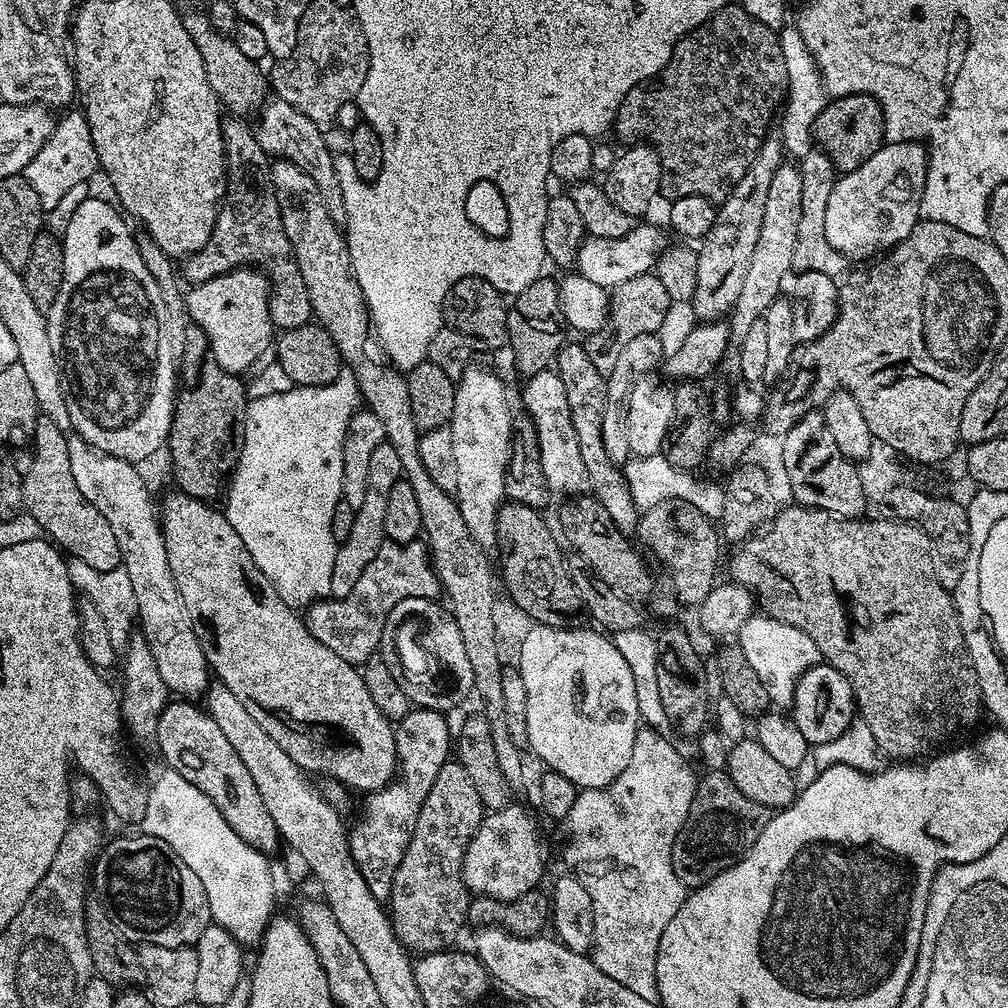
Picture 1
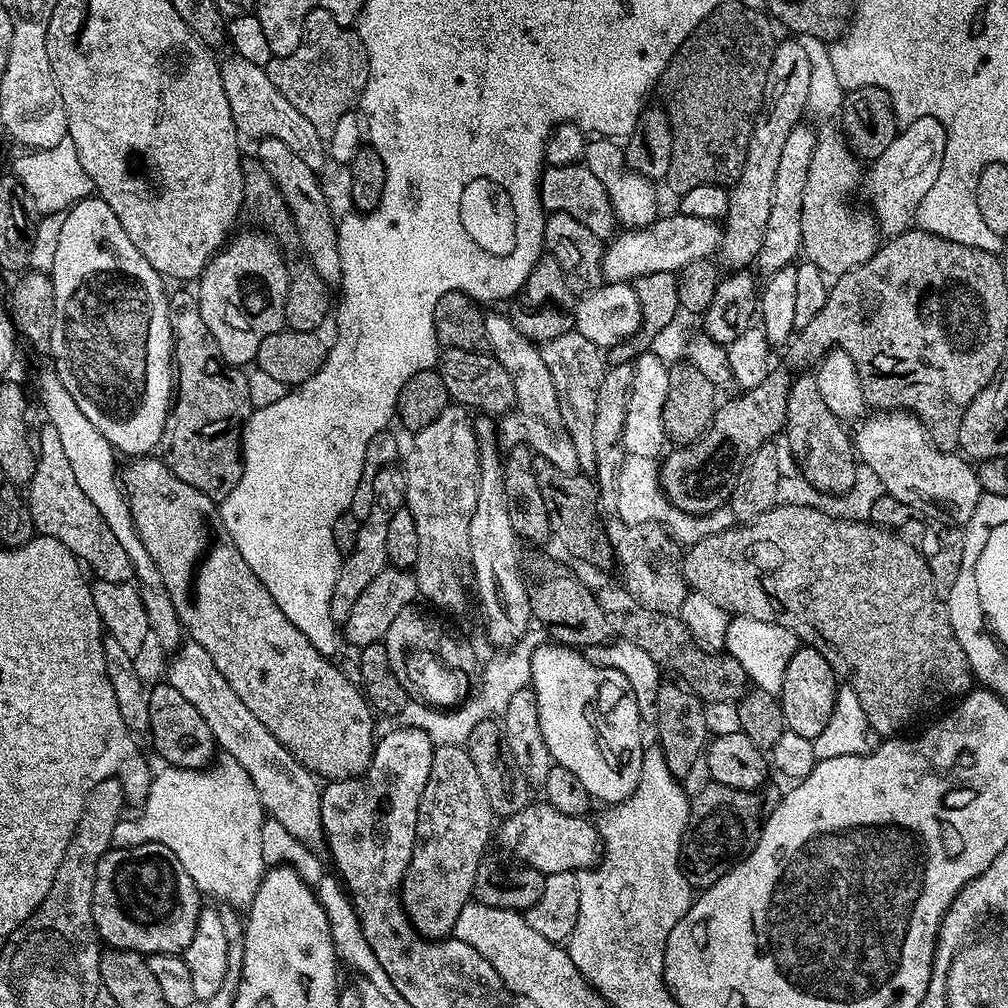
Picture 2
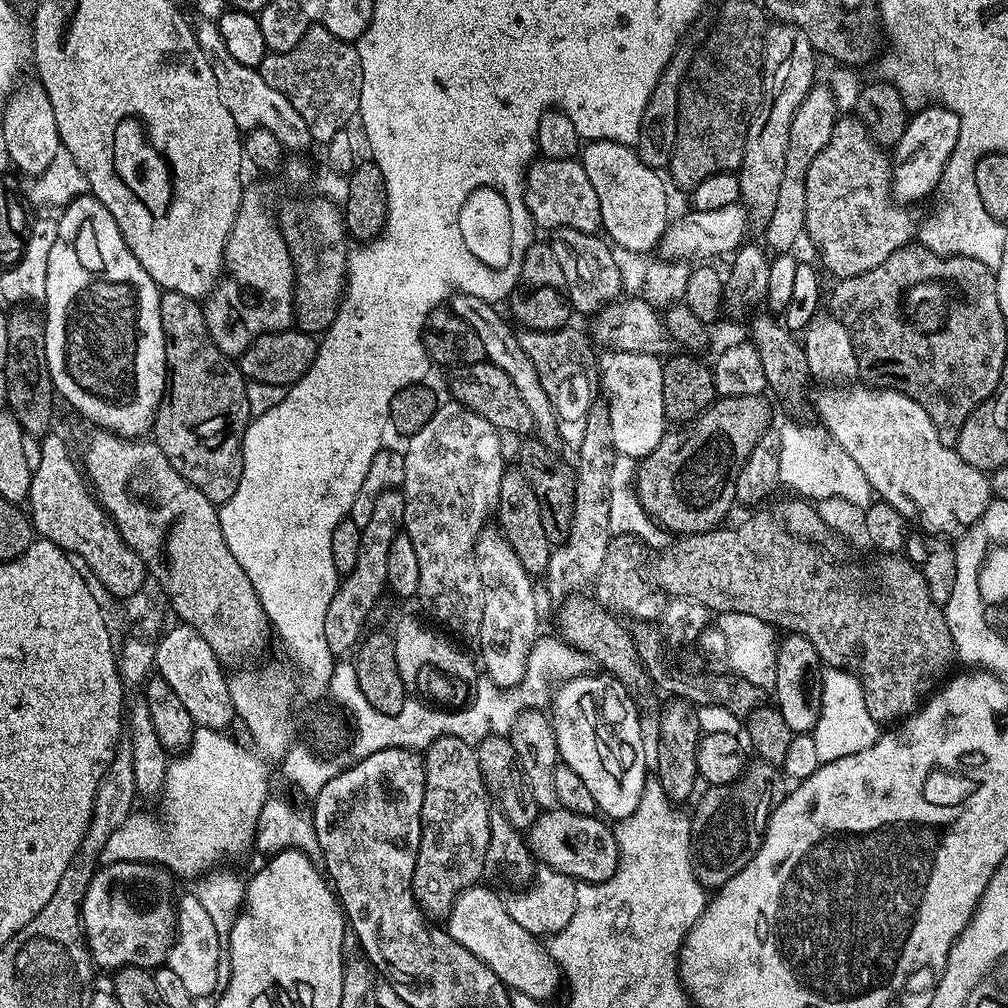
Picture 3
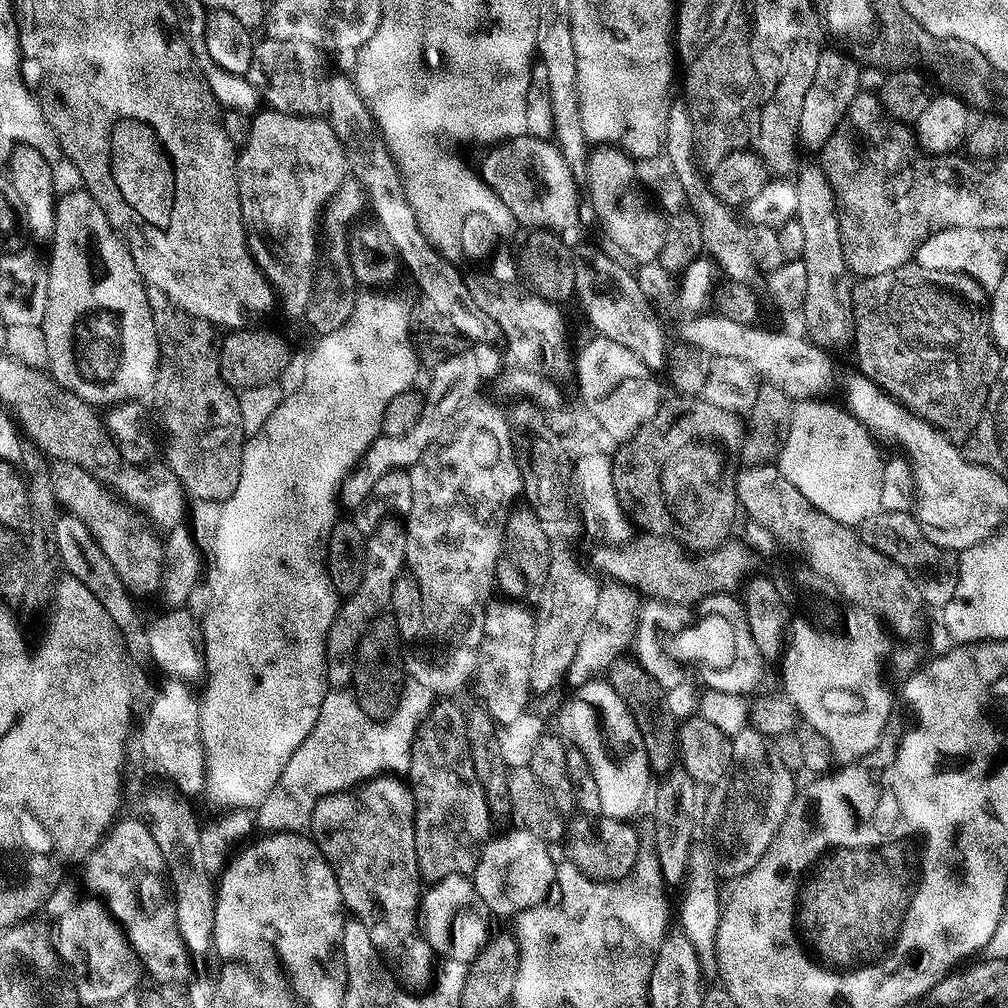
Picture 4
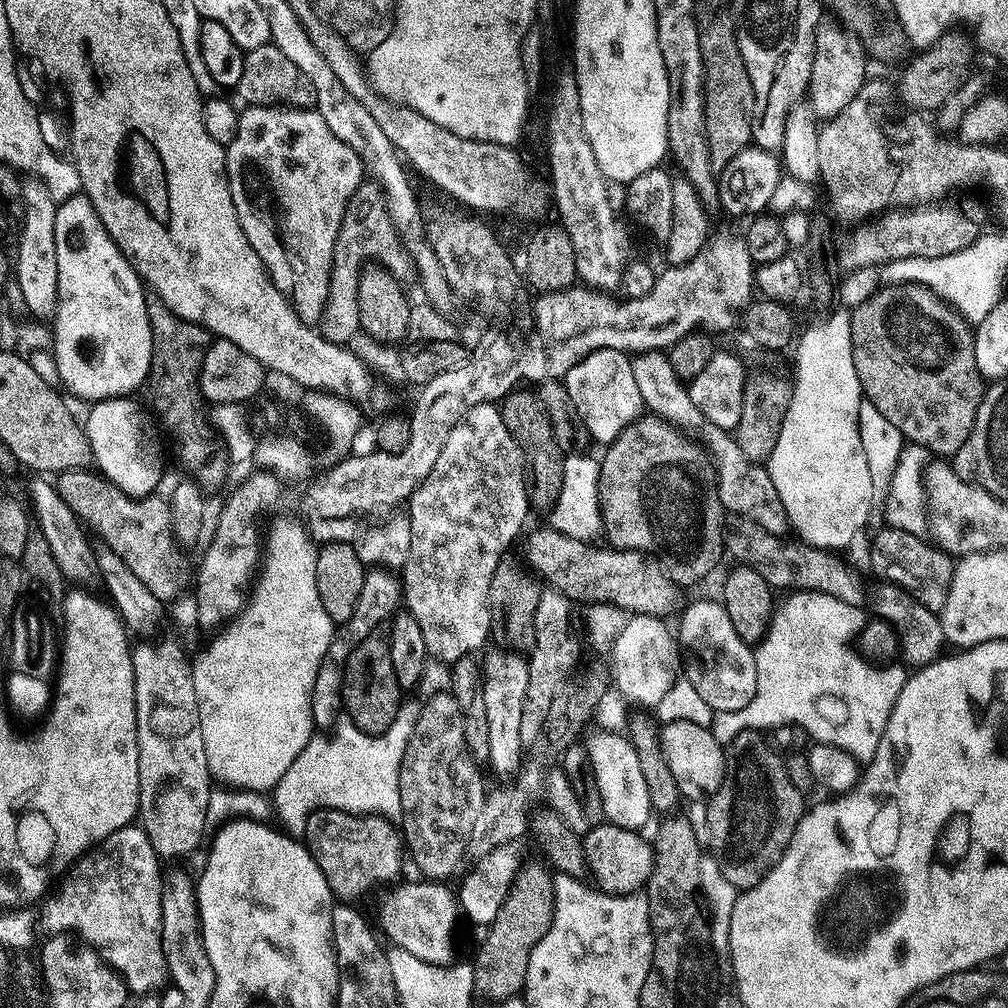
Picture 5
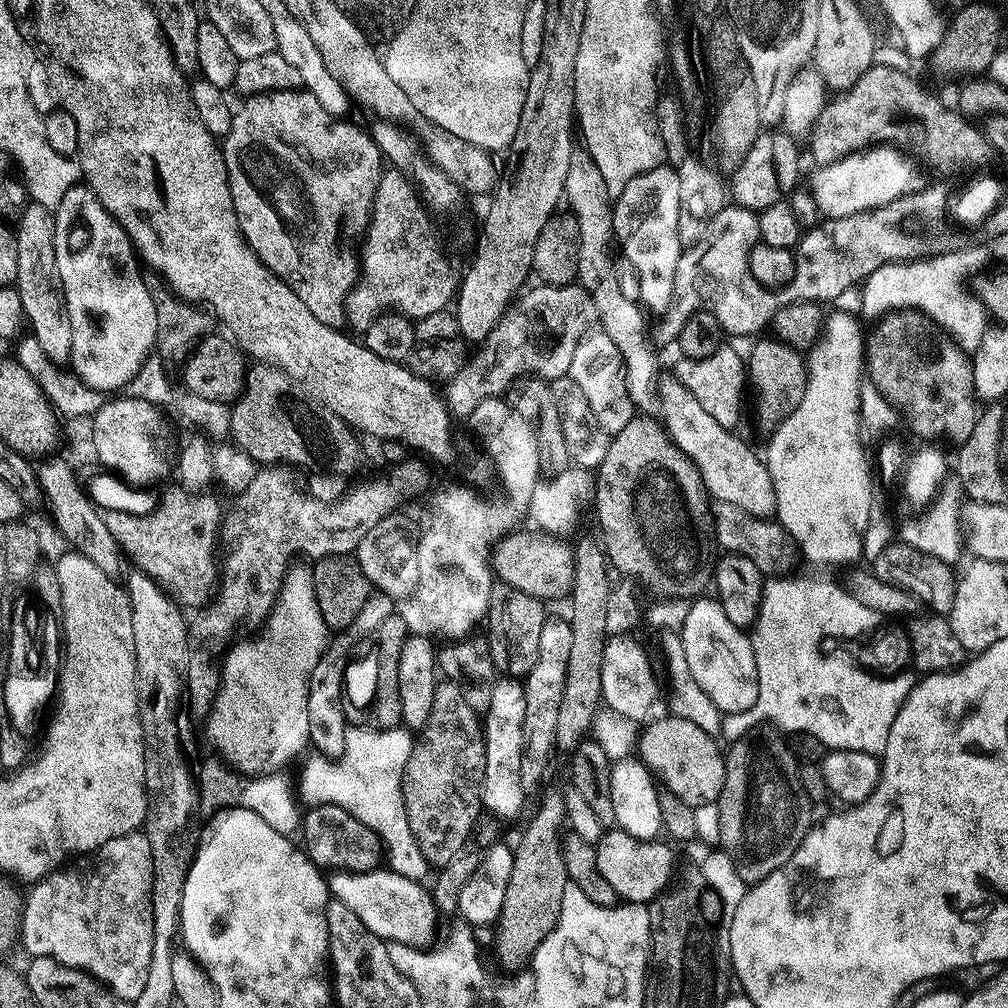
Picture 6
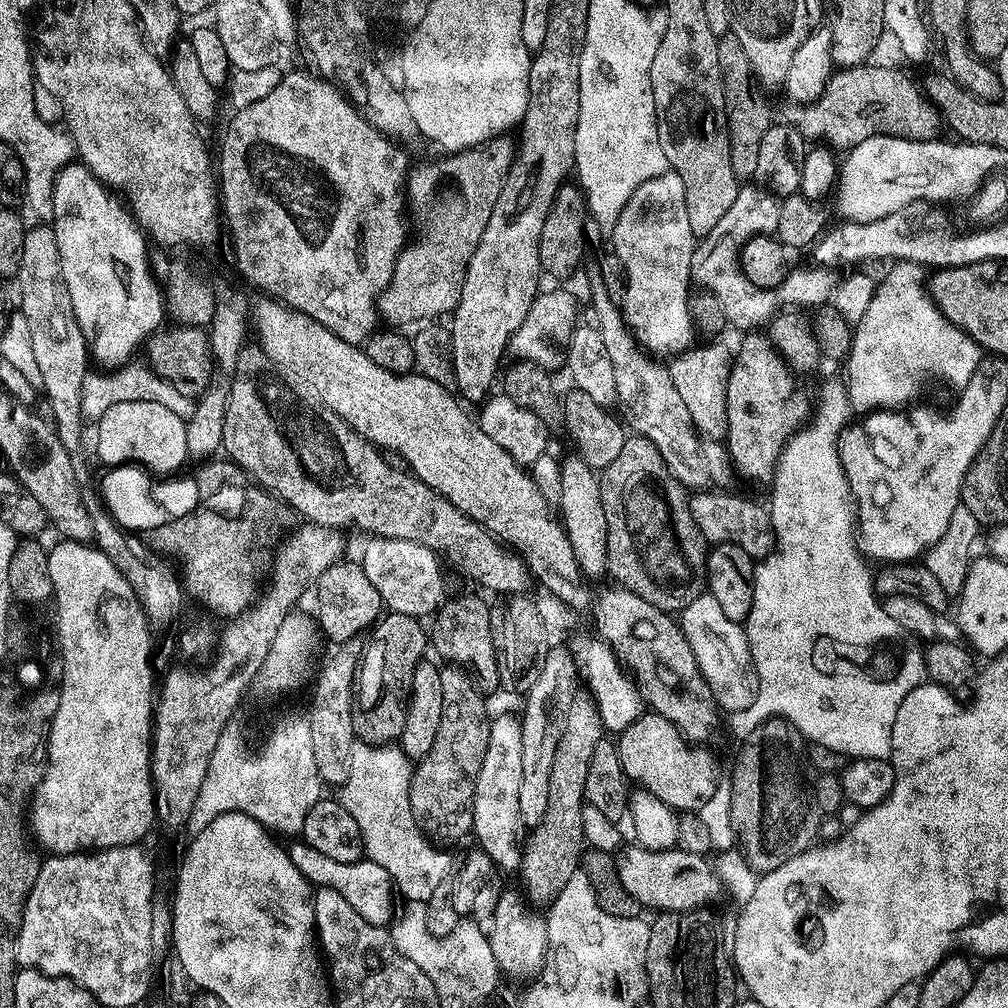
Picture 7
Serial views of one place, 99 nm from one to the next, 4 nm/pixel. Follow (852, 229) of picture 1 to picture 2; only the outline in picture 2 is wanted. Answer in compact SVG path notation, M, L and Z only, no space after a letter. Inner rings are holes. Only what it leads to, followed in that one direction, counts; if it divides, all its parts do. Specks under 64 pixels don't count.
M918 118L912 124L901 127L896 133L894 142L886 146L886 150L876 160L871 161L869 170L866 172L866 184L868 180L868 204L871 215L874 217L881 233L889 237L899 236L913 227L916 211L930 191L930 186L938 179L938 170L942 170L942 154L946 150L946 130L938 118Z

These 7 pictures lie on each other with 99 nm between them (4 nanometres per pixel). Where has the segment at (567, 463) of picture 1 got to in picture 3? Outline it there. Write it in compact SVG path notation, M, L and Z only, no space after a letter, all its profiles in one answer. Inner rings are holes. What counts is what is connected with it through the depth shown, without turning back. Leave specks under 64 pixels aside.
M456 292L451 297L450 304L451 302L451 315L464 320L466 326L470 326L470 330L474 330L474 334L478 334L478 338L482 338L487 363L506 370L506 374L510 374L514 386L518 386L518 394L522 394L522 402L526 402L530 414L534 414L535 431L538 433L539 439L545 442L555 441L557 434L554 406L550 406L550 398L546 398L546 390L542 390L542 382L538 382L538 370L534 370L534 362L530 362L530 354L526 354L526 350L522 350L519 335L515 331L512 333L513 325L507 319L504 321L496 313L497 309L482 298L474 298L465 292Z

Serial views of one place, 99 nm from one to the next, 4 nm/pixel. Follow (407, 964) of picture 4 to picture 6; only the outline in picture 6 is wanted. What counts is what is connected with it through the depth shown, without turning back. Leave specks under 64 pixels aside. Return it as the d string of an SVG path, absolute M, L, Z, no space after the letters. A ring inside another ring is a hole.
M324 804L321 808L308 808L302 816L303 836L303 847L317 868L331 870L333 873L379 869L386 852L380 836L362 822L358 822L358 818L342 810L342 806Z

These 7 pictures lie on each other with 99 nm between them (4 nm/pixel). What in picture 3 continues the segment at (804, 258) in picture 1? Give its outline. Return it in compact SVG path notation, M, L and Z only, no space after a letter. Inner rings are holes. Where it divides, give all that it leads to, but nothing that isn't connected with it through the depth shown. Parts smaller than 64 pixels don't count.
M844 114L837 119L830 142L822 146L822 154L818 154L818 158L810 162L810 170L806 170L806 236L816 243L821 262L833 272L836 280L866 274L866 270L882 266L890 254L905 247L914 236L912 216L904 209L907 207L894 199L894 188L884 188L884 180L894 180L894 164L884 164L888 152L880 156L885 149L882 147L876 152L879 146L863 121L855 115Z

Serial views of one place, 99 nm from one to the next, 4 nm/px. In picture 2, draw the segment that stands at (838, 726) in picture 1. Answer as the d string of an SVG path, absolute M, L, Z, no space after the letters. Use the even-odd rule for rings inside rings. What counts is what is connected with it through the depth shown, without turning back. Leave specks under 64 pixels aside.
M807 646L797 647L794 658L786 666L786 678L782 678L782 690L778 697L784 715L784 727L802 738L816 742L818 734L826 730L838 691L838 677L835 670L818 654L818 650Z

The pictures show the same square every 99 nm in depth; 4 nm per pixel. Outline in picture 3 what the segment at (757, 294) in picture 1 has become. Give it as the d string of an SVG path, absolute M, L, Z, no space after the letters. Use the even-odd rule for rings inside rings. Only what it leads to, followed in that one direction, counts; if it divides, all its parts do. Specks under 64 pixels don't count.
M813 83L812 89L802 98L798 110L794 114L794 122L790 122L790 142L786 142L786 166L782 169L782 187L778 189L778 202L774 202L774 210L767 213L768 219L768 244L767 247L773 253L791 253L796 243L799 242L800 236L805 235L806 229L806 170L810 170L810 162L822 154L822 146L830 142L830 134L834 134L834 126L838 119L837 100L833 89L827 83Z

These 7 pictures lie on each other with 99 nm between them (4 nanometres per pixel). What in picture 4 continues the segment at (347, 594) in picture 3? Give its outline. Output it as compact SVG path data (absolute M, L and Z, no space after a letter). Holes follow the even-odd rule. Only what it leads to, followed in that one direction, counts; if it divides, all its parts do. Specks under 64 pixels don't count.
M389 518L381 522L378 530L364 541L364 565L362 566L362 582L354 594L350 594L337 607L336 616L330 622L330 630L324 643L324 674L328 677L328 687L347 689L352 683L354 662L358 642L362 634L385 611L390 602L390 590L394 582L406 568L406 534L403 523L399 519Z

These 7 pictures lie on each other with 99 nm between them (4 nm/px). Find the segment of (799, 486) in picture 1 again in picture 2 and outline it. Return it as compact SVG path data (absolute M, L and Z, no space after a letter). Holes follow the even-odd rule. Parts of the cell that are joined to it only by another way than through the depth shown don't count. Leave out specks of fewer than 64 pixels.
M808 372L795 377L788 389L784 440L793 453L802 455L804 476L819 493L844 494L855 484L858 466L854 444L844 428L845 425L830 413L829 406L823 401L815 377Z

